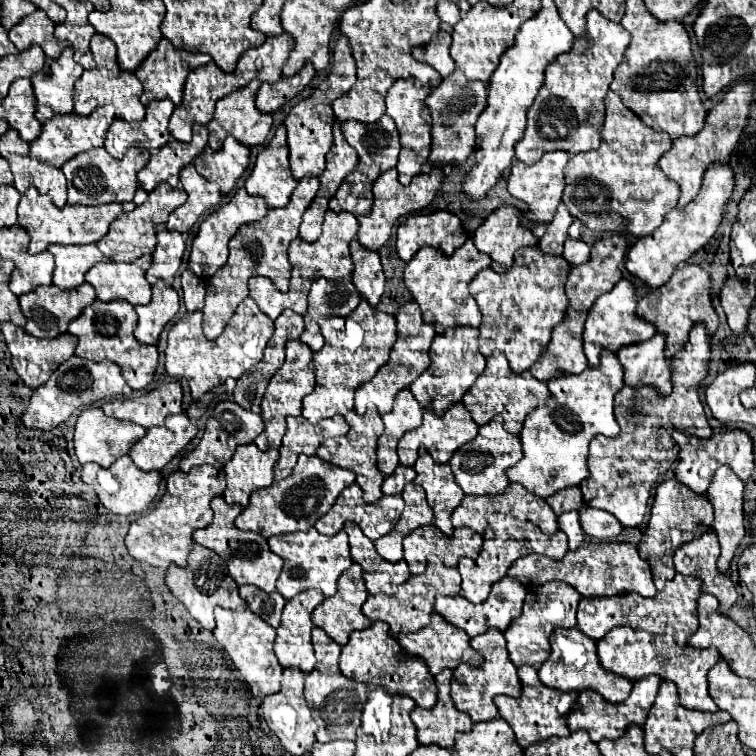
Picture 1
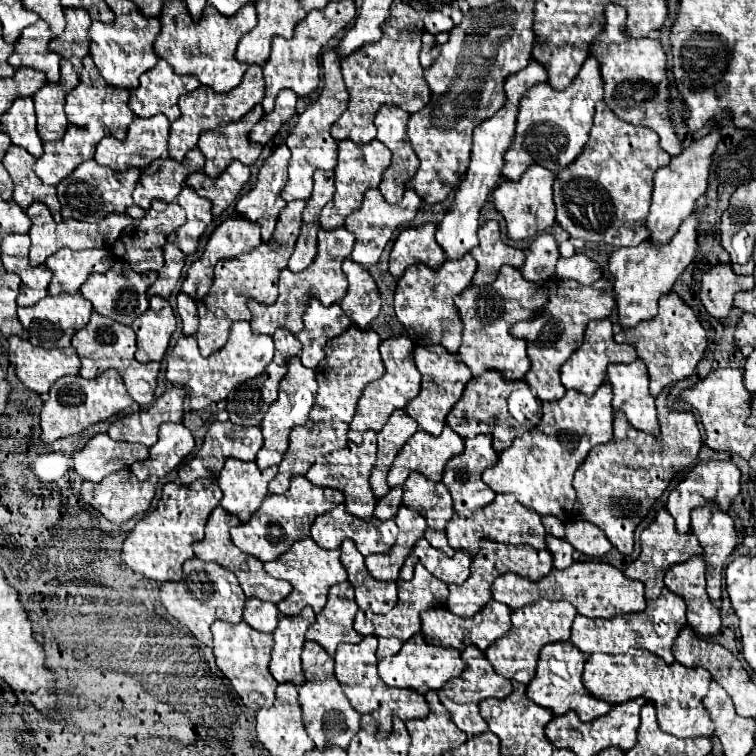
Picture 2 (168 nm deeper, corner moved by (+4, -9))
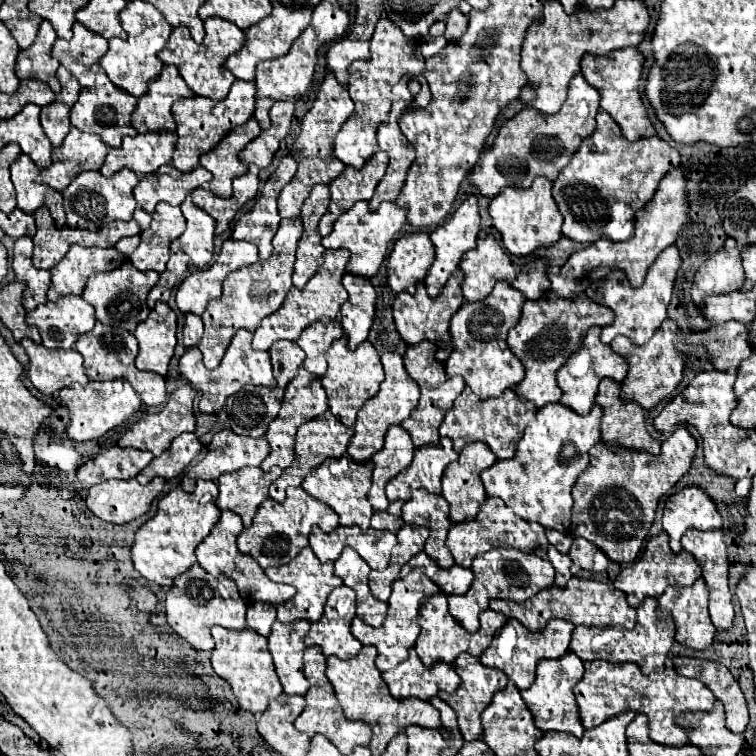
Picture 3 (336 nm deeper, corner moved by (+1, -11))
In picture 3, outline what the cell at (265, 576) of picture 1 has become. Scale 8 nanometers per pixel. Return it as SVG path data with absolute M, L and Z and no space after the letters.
M221 511L221 519L215 523L215 527L211 529L211 533L197 545L197 561L199 565L209 571L211 575L231 575L231 579L235 579L239 593L243 595L245 603L257 603L257 601L265 601L265 603L285 603L287 599L291 599L295 595L295 587L291 585L281 585L281 583L273 583L265 571L259 567L259 563L255 563L255 559L251 559L251 555L245 555L237 549L237 535L243 531L243 523L239 519L239 515L231 513L231 511Z

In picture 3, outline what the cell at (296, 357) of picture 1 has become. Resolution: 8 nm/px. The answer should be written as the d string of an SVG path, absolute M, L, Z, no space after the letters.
M301 367L299 373L297 373L297 377L289 381L289 385L285 389L281 411L271 421L271 425L269 425L269 429L265 433L265 439L271 445L271 453L269 453L269 457L261 465L263 471L269 471L273 465L277 465L281 469L289 467L293 463L293 443L295 443L295 433L297 433L299 425L303 425L305 421L309 421L309 419L325 413L325 411L327 411L327 395L325 395L325 391L321 387L321 379Z

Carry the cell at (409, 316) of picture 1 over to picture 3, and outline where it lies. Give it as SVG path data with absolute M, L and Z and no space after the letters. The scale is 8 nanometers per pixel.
M383 353L381 363L385 367L385 381L381 383L379 393L359 409L357 421L355 421L355 427L353 427L355 435L351 437L351 443L347 447L347 455L353 455L357 461L369 459L373 453L377 453L383 447L383 437L385 437L387 427L407 419L407 415L411 415L411 411L417 407L419 395L421 395L419 385L405 371L403 357L399 353Z

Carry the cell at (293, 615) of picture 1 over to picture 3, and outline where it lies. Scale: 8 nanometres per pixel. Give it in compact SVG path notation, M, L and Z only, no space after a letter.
M279 621L273 623L269 635L269 651L273 655L273 663L287 695L305 695L309 689L309 681L303 673L303 637L309 631L309 621L295 621L283 625Z

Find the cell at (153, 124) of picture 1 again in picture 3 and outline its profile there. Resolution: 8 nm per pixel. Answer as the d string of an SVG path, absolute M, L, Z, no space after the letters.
M167 129L123 137L121 147L109 149L101 173L105 177L111 177L121 169L131 169L137 175L155 173L161 165L171 163L175 139L177 133Z

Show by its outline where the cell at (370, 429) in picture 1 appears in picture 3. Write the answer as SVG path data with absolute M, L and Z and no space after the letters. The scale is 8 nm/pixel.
M343 455L339 459L327 459L319 467L311 469L307 473L307 477L303 479L301 487L315 499L333 507L333 511L339 513L341 525L357 525L363 531L367 531L371 515L373 515L373 507L371 507L371 503L367 503L367 493L371 487L371 473L373 473L371 461L359 463L359 461L351 459L349 455Z

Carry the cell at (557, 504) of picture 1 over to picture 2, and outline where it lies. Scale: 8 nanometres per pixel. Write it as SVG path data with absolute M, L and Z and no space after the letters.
M548 515L548 517L542 517L542 523L544 523L544 527L546 527L546 533L548 533L548 535L554 535L554 537L564 539L564 525L562 525L562 521L560 521L560 519L556 519L556 517Z

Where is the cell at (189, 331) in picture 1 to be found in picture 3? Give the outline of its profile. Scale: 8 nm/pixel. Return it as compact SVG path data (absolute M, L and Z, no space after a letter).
M239 329L231 341L231 345L225 351L223 361L219 363L217 369L209 371L203 365L201 359L201 351L197 347L189 347L185 349L183 357L179 359L179 371L181 375L195 387L195 391L199 393L199 411L201 413L215 413L221 411L225 407L227 397L231 397L233 393L237 393L243 385L267 385L267 387L275 387L275 379L271 373L271 355L267 351L255 351L251 347L251 339L253 333L247 329Z

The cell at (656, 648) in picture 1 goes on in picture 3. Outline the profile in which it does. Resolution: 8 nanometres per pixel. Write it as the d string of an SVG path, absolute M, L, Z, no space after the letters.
M593 661L591 667L585 671L583 679L575 685L575 697L585 729L597 727L613 715L631 709L649 717L649 735L655 743L671 747L683 747L689 743L689 729L679 725L679 717L683 713L711 711L717 701L713 691L705 683L701 683L699 679L683 677L673 667L667 667L661 673L645 675L637 663L611 661Z

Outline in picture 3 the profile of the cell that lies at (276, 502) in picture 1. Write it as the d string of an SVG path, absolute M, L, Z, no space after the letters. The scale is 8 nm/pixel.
M289 487L287 499L283 503L267 499L259 507L253 525L237 537L237 547L241 553L249 553L251 557L255 557L263 569L275 565L279 567L283 563L289 563L309 543L313 525L319 525L323 531L329 533L339 525L339 515L325 503L311 497L303 487Z

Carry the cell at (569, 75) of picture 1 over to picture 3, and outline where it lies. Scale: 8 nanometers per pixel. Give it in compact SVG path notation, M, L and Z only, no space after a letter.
M579 73L569 83L569 95L561 111L553 115L543 115L541 111L525 107L515 117L507 119L501 125L491 149L477 161L469 175L475 191L493 199L505 187L529 187L531 181L539 175L555 181L563 167L571 161L571 155L579 149L579 143L595 131L599 101L599 91L595 87L589 87L585 77Z

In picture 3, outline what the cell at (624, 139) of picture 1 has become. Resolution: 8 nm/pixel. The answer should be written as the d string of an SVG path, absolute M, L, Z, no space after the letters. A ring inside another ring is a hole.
M599 109L595 133L583 139L571 163L561 171L559 179L553 181L553 199L565 219L563 235L579 243L593 243L601 237L617 237L613 235L615 231L629 233L631 223L621 221L633 219L635 211L647 205L655 195L661 177L677 167L679 161L679 151L659 137L641 137L637 141L625 139L611 115ZM619 225L627 225L629 229Z

